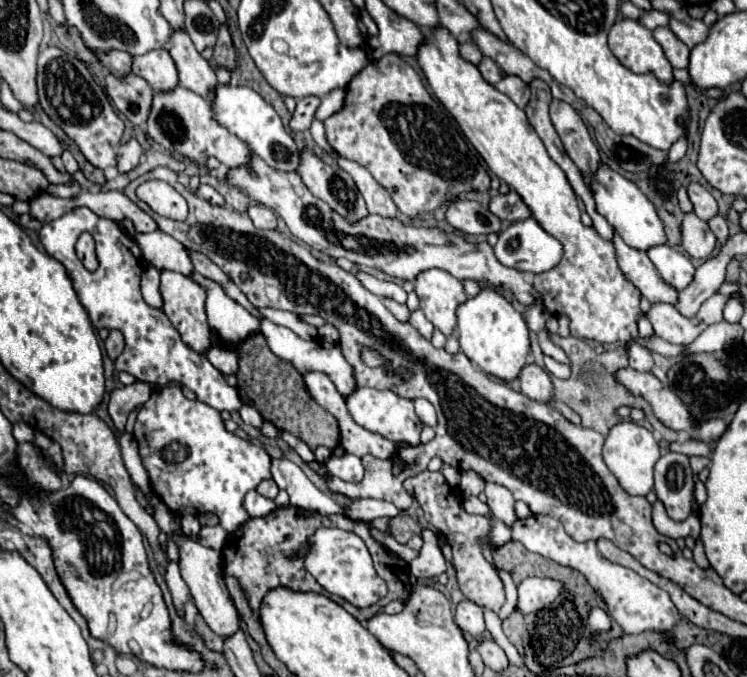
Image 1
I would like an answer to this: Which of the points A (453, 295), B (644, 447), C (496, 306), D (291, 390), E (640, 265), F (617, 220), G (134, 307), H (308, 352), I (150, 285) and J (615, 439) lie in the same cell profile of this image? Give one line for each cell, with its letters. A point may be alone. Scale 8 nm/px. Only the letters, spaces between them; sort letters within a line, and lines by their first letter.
A
B J
C
D
E
F
G
H
I

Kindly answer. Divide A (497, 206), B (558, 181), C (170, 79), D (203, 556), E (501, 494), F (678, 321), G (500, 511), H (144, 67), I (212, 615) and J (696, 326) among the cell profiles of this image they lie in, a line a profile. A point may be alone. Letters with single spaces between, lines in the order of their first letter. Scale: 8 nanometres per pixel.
A
B
C H
D I
E G
F J

